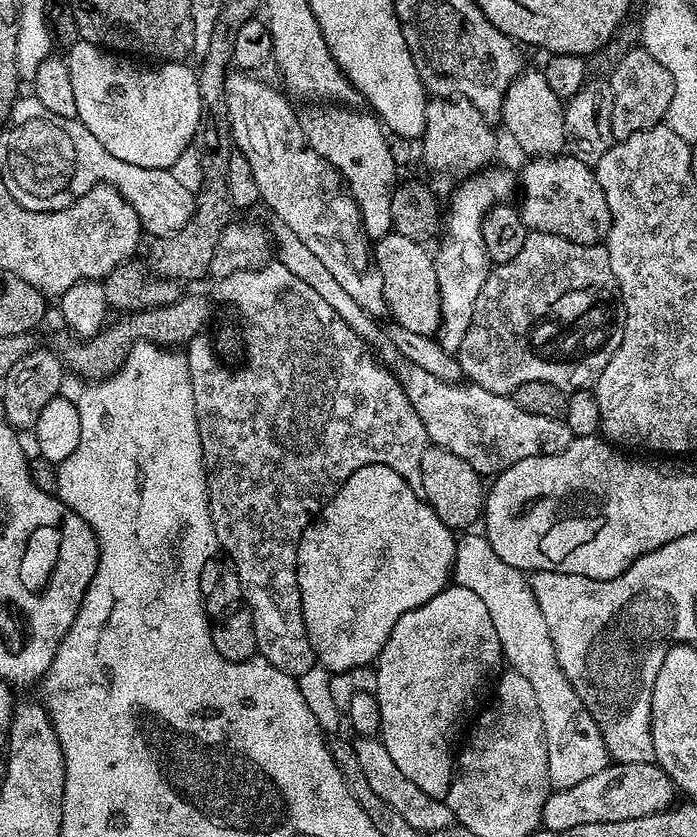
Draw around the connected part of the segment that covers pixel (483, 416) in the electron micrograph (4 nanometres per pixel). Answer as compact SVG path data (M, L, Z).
M276 222L273 225L270 232L274 237L275 259L282 266L286 266L286 270L290 270L294 278L302 278L302 282L306 282L310 290L315 290L321 298L326 298L326 302L330 302L342 322L346 322L350 330L357 332L365 344L373 349L381 347L379 355L383 363L394 365L396 378L404 388L406 398L410 398L414 414L422 418L422 426L435 447L450 450L450 454L458 454L458 458L470 462L470 466L474 466L474 470L481 477L492 478L504 469L514 466L514 462L522 462L522 458L554 456L574 438L563 420L526 414L526 410L522 410L508 396L495 396L490 390L482 390L482 386L471 382L440 381L421 367L412 365L410 361L398 359L394 346L385 341L381 325L364 312L362 306L358 306L358 302L354 302L354 298L346 294L346 290L342 290L334 274L326 270L325 264L304 245L302 238L298 238L294 230L282 223Z

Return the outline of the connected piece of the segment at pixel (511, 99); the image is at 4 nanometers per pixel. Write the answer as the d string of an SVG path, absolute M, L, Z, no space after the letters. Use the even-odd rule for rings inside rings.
M521 71L520 75L504 95L504 128L516 139L516 144L525 152L525 157L554 156L563 153L566 148L564 135L564 106L565 101L550 90L543 71Z

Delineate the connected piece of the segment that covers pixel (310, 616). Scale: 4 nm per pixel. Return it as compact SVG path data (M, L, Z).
M367 464L354 470L350 474L350 478L346 478L346 482L342 482L339 490L328 499L324 509L312 517L296 547L296 577L302 602L302 618L306 626L306 634L310 638L312 653L316 655L318 664L330 673L355 673L356 668L364 668L367 664L369 667L380 655L382 646L386 646L386 638L390 638L390 630L394 630L394 622L398 622L398 618L402 614L430 602L430 598L434 598L434 594L449 587L452 565L456 562L456 542L457 537L454 535L453 529L447 528L442 522L442 518L438 518L438 514L434 514L434 510L428 505L427 500L422 498L421 493L417 489L411 488L390 466Z

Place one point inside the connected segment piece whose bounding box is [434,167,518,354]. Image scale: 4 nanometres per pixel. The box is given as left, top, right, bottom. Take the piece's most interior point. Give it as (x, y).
(462, 265)

